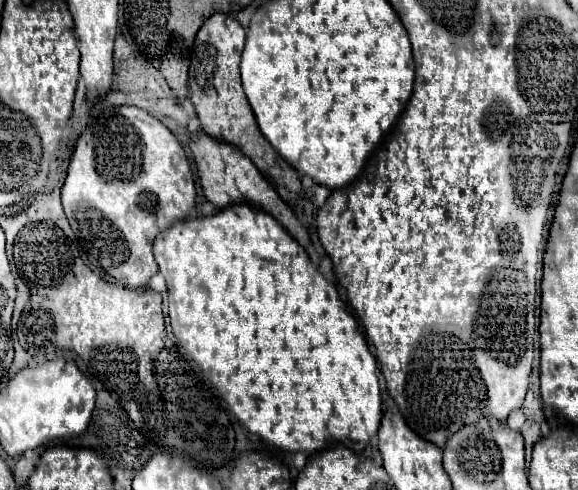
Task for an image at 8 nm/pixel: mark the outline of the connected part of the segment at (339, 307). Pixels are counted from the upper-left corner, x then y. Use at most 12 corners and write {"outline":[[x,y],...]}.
{"outline":[[235,203],[155,237],[179,347],[291,453],[377,433],[337,285]]}

